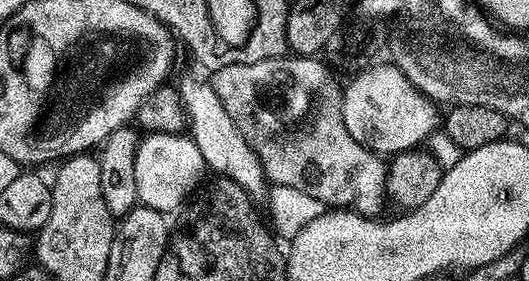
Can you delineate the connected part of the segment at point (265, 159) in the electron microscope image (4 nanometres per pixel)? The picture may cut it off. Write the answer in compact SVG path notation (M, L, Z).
M285 56L267 58L254 64L234 64L215 71L210 85L238 132L256 153L269 183L298 188L298 192L305 194L313 203L325 202L328 208L347 208L365 216L379 215L379 210L386 203L386 191L376 188L378 160L374 160L370 150L358 144L358 140L354 140L346 130L341 83L332 79L333 71L320 60L316 56Z

